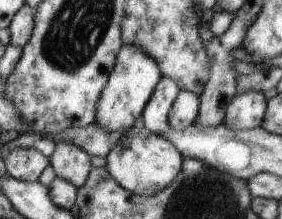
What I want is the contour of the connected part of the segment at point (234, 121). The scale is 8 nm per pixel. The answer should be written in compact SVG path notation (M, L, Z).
M248 90L238 93L228 105L223 123L232 130L258 128L264 120L266 106L264 92Z

